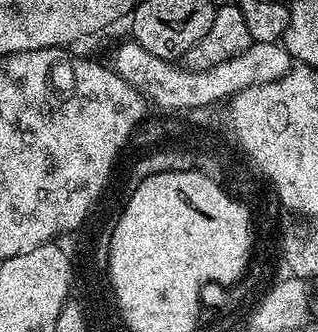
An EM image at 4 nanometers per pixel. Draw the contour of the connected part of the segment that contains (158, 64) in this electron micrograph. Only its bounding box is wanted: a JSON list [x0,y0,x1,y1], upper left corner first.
[111,40,236,106]

